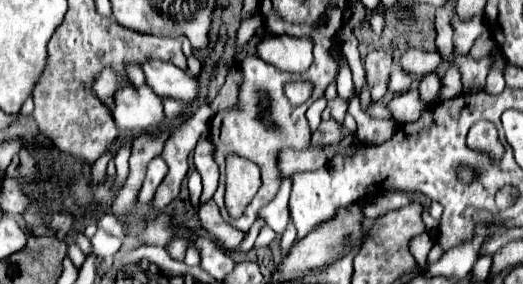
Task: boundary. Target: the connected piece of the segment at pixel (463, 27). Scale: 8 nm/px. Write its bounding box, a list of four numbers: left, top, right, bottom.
[450,16,486,54]

